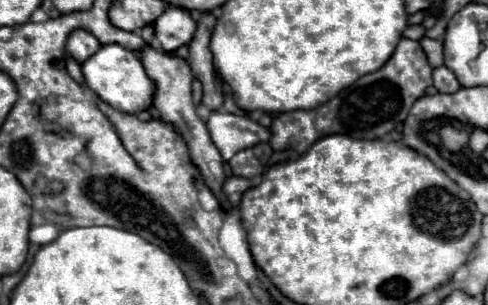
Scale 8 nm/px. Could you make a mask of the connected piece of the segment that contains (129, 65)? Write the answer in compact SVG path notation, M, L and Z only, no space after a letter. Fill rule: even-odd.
M107 44L107 46L101 46L101 50L95 56L91 56L85 64L81 64L81 70L85 76L85 84L115 110L125 114L139 114L151 108L157 86L147 76L141 56L137 52L131 52L119 44Z

